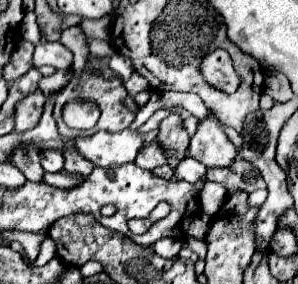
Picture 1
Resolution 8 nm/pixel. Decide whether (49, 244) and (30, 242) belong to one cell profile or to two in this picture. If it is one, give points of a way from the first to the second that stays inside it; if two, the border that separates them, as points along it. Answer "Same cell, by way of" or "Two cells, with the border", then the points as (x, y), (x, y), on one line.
Two cells, with the border (31, 263), (37, 259), (38, 255), (40, 254), (40, 247), (42, 246), (44, 239), (48, 236)

